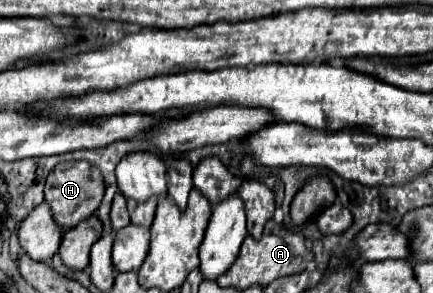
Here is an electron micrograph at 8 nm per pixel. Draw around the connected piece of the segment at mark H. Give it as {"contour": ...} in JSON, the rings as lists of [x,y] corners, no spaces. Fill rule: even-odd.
{"contour":[[[68,161],[68,163],[60,163],[56,165],[48,179],[46,179],[46,203],[52,209],[52,215],[56,219],[58,225],[66,225],[66,227],[74,227],[80,221],[88,219],[100,205],[102,197],[104,197],[104,179],[102,173],[92,167],[86,161]]]}

